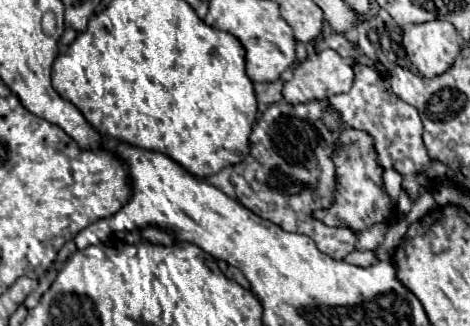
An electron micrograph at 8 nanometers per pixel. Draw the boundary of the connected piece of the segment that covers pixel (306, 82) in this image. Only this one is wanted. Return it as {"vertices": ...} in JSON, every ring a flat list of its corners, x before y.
{"vertices":[[325,49,293,69,293,79,285,83,283,97,291,105,321,101,329,95,349,91,351,83,351,65,337,51]]}

